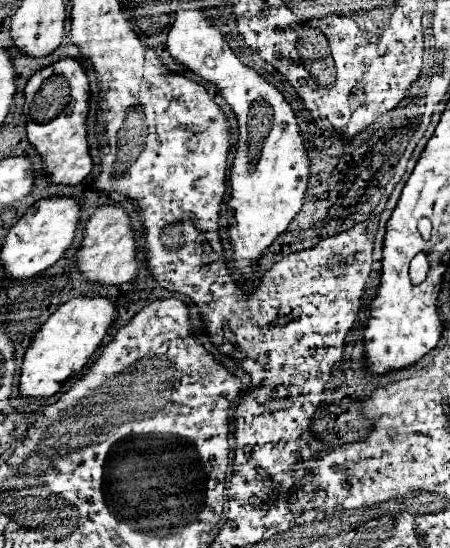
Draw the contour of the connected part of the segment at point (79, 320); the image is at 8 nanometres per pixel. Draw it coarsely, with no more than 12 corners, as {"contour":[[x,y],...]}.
{"contour":[[108,297],[60,305],[24,355],[20,395],[44,399],[90,361],[116,317]]}

